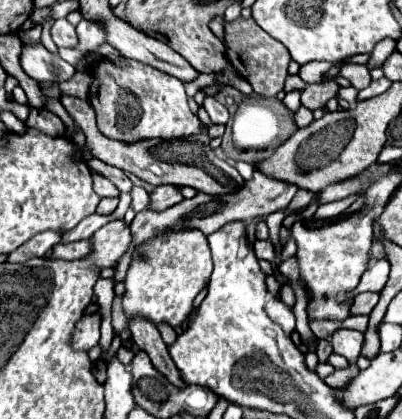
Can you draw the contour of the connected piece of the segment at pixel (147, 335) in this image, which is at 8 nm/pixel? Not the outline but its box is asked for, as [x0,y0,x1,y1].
[128,316,186,388]

